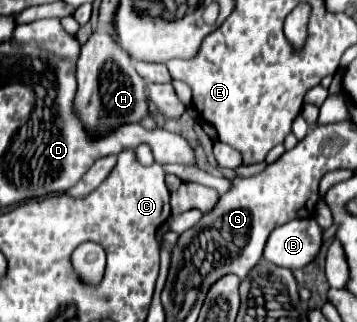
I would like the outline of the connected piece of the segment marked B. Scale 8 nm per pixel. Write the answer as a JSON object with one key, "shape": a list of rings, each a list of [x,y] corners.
{"shape":[[[314,217],[294,219],[272,231],[264,259],[276,263],[278,267],[302,269],[312,263],[322,247],[322,227]]]}

